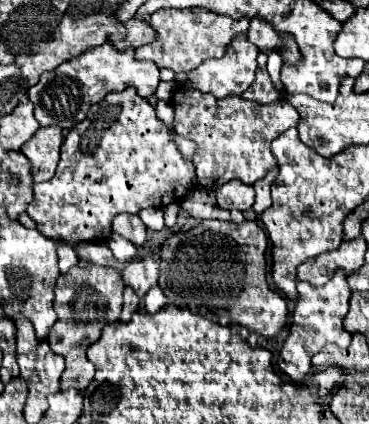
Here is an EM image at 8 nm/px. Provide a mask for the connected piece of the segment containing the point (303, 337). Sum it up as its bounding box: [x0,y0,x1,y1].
[278,272,352,382]

